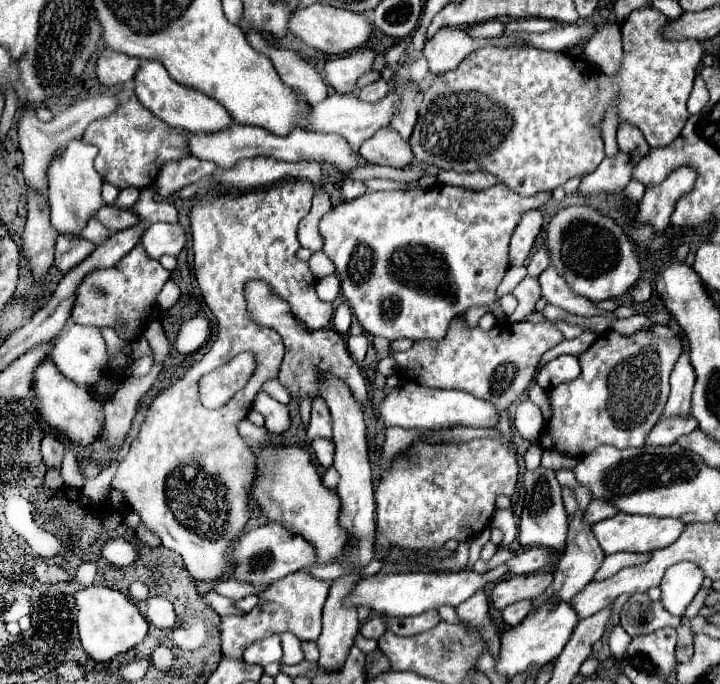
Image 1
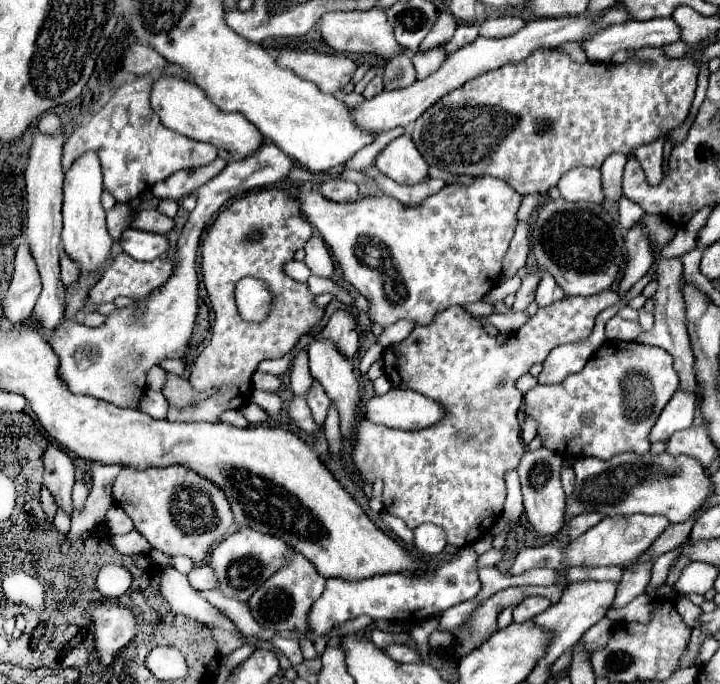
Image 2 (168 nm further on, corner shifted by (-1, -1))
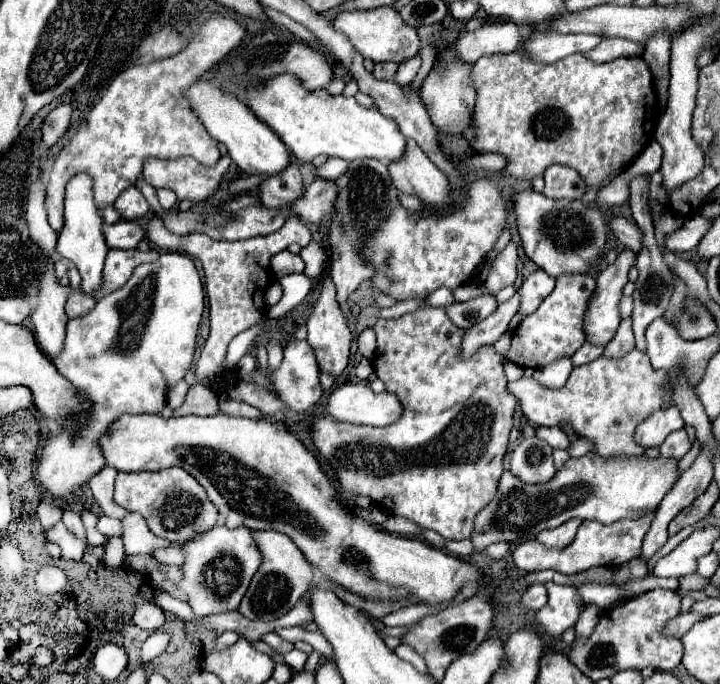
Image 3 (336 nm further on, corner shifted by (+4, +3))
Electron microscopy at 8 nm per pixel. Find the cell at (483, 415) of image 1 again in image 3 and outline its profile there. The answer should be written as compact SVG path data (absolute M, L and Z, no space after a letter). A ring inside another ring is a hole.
M343 384L327 398L327 414L341 422L389 426L403 414L401 400L391 392L375 394L367 384Z

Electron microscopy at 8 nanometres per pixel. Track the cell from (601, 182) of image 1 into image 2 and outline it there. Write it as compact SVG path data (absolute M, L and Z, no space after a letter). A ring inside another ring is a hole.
M574 168L558 180L558 190L560 196L568 202L594 202L602 204L604 194L602 194L602 178L600 170L596 168Z

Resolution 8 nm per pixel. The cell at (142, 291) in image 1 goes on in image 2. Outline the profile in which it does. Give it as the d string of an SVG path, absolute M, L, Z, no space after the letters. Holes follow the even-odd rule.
M118 252L112 258L112 264L104 270L102 278L90 288L90 304L84 306L84 310L94 310L96 304L104 304L104 302L114 302L116 296L128 296L128 298L144 298L148 296L152 290L156 290L158 286L162 286L172 274L172 264L164 258L152 260L152 262L138 262L130 256L126 256L126 252Z

